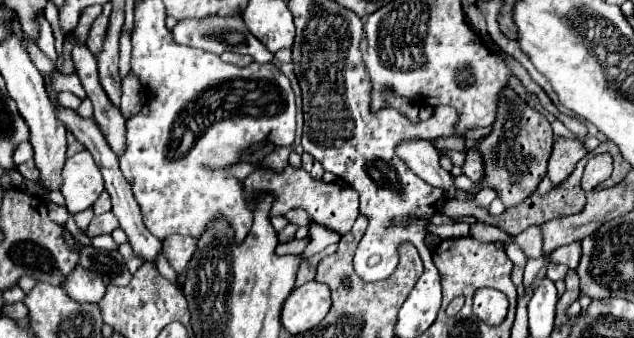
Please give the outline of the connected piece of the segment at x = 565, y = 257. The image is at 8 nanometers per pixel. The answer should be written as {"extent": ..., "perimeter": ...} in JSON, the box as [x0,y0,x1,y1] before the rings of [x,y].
{"extent":[550,243,580,269],"perimeter":[[[570,243],[570,245],[564,245],[564,247],[558,247],[556,251],[550,253],[550,261],[552,263],[564,263],[568,265],[570,269],[576,269],[578,261],[580,261],[580,243]]]}

